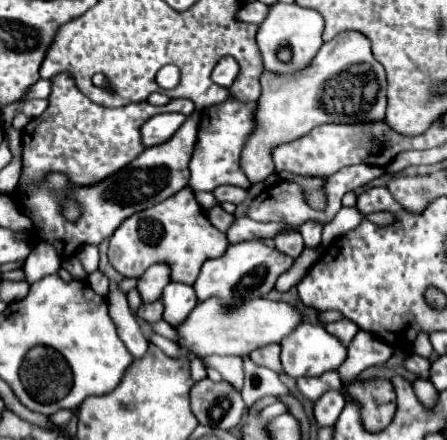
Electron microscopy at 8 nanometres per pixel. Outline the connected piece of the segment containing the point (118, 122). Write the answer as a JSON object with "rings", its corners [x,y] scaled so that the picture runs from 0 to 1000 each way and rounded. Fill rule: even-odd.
{"rings":[[[128,170],[119,184],[119,211],[110,220],[110,243],[92,266],[78,266],[47,298],[51,320],[51,389],[47,420],[83,416],[110,393],[154,398],[159,420],[208,420],[221,416],[257,389],[271,389],[302,361],[302,352],[320,348],[315,325],[315,284],[351,257],[409,257],[427,261],[436,239],[423,225],[383,225],[365,243],[347,243],[329,230],[289,234],[280,243],[239,248],[208,230],[199,230],[181,207],[163,193],[163,180],[150,170]]]}

